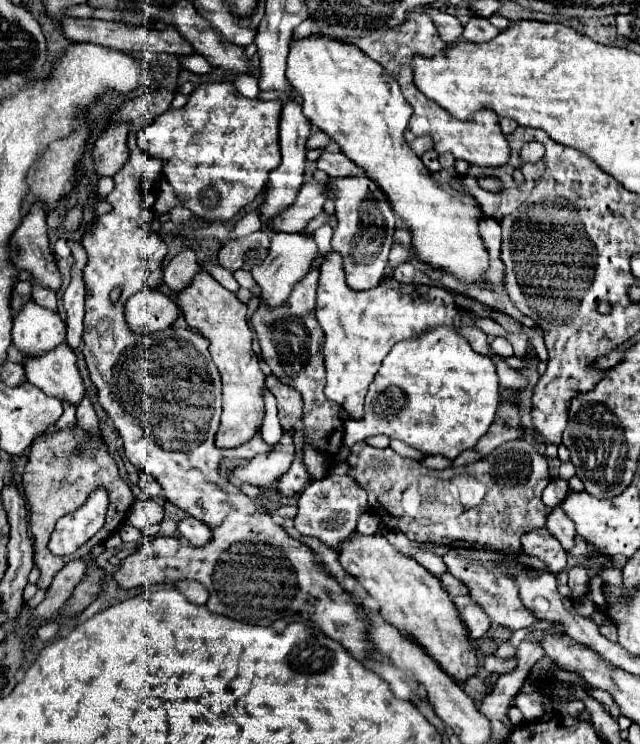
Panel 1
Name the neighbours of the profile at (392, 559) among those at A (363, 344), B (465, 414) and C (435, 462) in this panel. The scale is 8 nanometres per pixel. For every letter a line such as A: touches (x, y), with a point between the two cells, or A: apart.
A: apart
B: apart
C: apart

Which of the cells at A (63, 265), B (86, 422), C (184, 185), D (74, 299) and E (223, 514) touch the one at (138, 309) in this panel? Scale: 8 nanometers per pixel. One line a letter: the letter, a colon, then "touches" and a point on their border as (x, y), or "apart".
A: apart
B: apart
C: apart
D: apart
E: touches (128, 325)

